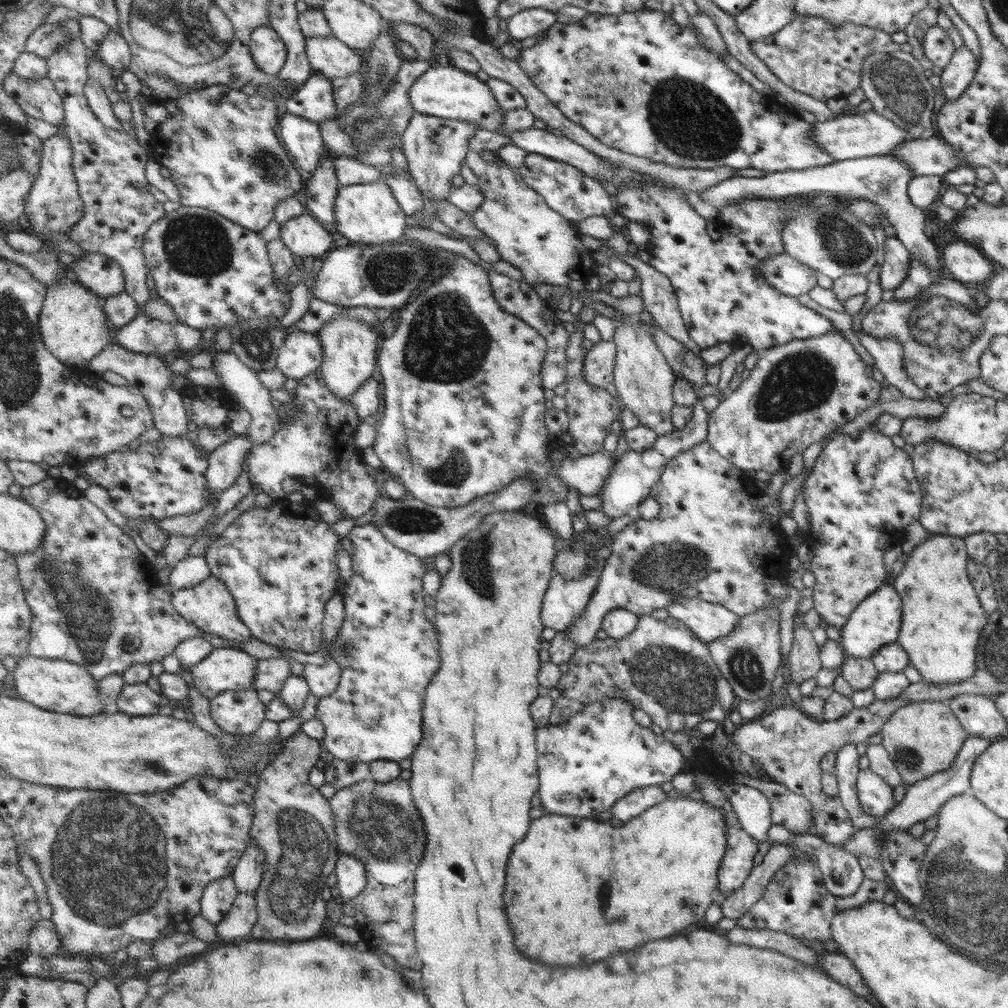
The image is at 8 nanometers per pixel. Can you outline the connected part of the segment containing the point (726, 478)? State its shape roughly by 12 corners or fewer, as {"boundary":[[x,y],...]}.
{"boundary":[[706,440],[616,533],[577,648],[615,609],[785,601],[779,493]]}

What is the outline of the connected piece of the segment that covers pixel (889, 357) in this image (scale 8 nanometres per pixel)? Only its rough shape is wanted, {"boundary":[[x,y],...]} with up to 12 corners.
{"boundary":[[861,331],[859,344],[887,385],[913,400],[925,397],[902,369],[897,341]]}

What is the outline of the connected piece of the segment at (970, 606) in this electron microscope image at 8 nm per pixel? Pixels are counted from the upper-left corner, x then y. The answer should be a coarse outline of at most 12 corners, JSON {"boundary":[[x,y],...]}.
{"boundary":[[927,532],[890,579],[921,681],[974,673],[988,615],[962,538]]}

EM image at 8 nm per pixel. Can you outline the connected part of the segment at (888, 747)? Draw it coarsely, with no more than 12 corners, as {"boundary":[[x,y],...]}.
{"boundary":[[946,701],[910,702],[877,733],[906,786],[947,770],[967,735]]}

